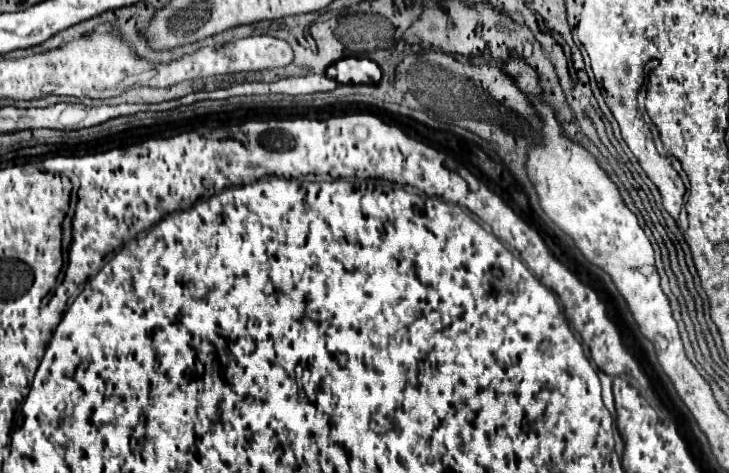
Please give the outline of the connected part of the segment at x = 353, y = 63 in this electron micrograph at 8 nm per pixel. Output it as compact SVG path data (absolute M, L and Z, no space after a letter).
M348 57L340 59L340 63L334 63L328 67L326 75L330 79L336 79L336 83L370 83L376 85L382 79L380 67L368 59L368 57Z

